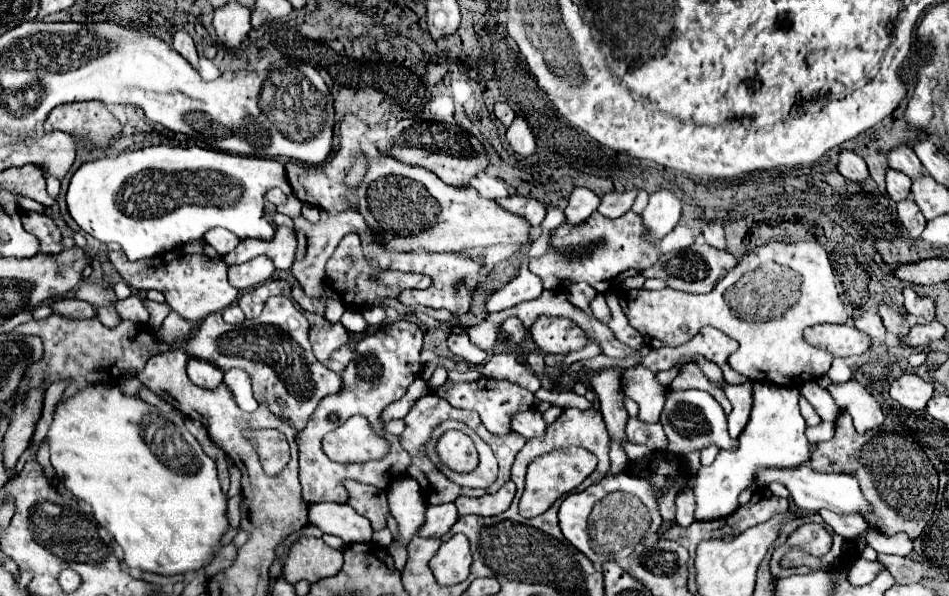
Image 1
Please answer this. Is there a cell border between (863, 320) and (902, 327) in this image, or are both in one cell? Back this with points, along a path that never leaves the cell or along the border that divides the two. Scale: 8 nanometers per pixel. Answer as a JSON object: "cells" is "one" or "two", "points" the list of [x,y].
{"cells":"two","points":[[878,312],[881,316],[883,325],[886,327],[887,332]]}

